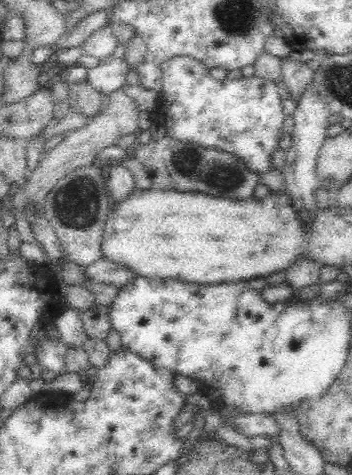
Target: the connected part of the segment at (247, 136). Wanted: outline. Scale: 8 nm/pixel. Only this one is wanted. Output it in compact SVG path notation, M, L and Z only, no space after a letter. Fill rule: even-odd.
M175 56L161 64L162 67L162 87L161 93L165 96L164 102L161 101L161 105L156 105L155 109L150 113L152 123L163 125L166 129L166 135L176 139L177 141L192 141L193 143L198 143L207 149L222 149L227 153L232 153L237 156L241 161L245 162L247 168L255 174L263 174L271 170L271 155L275 149L280 149L286 141L286 132L283 130L283 121L285 119L285 114L283 114L283 108L281 108L280 93L278 92L277 86L274 81L269 81L268 79L263 79L257 75L251 77L242 77L239 79L228 79L217 80L209 74L209 69L205 67L205 64L201 63L197 59L193 59L189 56Z

